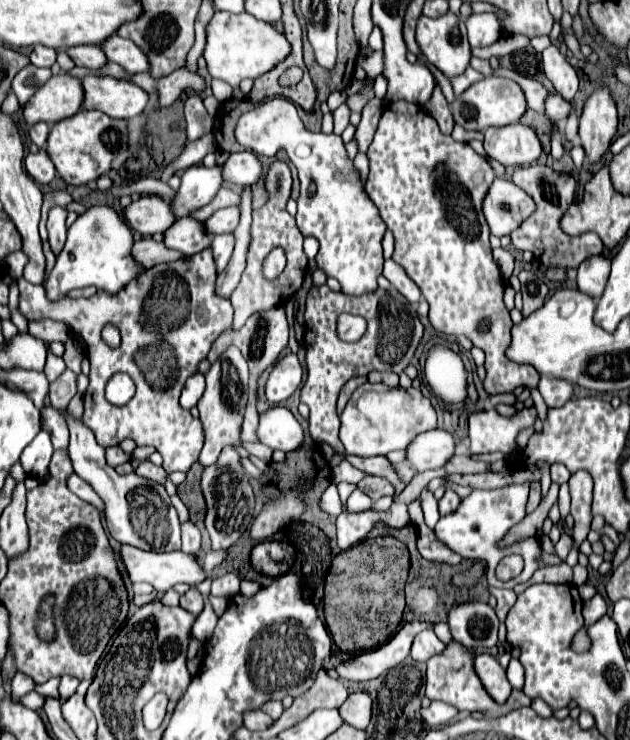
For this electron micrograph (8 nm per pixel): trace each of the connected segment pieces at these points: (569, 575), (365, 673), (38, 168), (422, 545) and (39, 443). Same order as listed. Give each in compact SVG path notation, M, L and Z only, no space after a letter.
M557 564L557 566L545 566L533 574L533 578L525 584L519 584L515 592L525 592L531 584L541 584L541 582L553 582L553 584L571 584L573 582L573 570L567 564Z
M407 622L387 644L379 646L377 650L357 654L349 662L337 666L339 676L345 680L357 680L357 682L379 678L389 668L398 666L409 656L413 638L425 628L433 628L433 624Z
M39 148L39 152L25 156L25 170L39 184L49 184L57 174L45 148Z
M415 500L413 504L409 504L409 512L411 512L411 520L413 520L413 524L415 524L415 528L417 528L417 534L419 534L417 548L419 548L421 556L427 558L427 560L431 560L431 562L441 562L441 564L451 564L451 566L461 564L461 556L455 554L455 552L451 552L447 546L443 546L443 544L435 538L433 530L429 530L429 528L425 526L419 500Z
M39 432L35 440L23 450L21 454L21 466L27 476L43 480L47 476L47 466L53 456L53 444L47 432Z

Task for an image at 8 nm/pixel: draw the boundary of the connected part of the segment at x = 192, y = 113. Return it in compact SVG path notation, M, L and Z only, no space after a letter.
M191 94L185 102L185 120L187 120L187 140L195 142L201 136L213 130L213 116L203 106L201 96Z

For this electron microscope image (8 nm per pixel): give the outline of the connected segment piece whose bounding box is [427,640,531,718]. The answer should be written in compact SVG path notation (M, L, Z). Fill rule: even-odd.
M451 640L441 654L431 656L431 660L427 660L427 698L431 702L437 700L437 702L451 704L457 710L469 710L469 712L477 710L477 712L485 714L487 718L499 718L511 710L531 706L531 698L525 696L521 690L513 690L505 704L495 704L495 700L491 700L487 690L483 688L479 676L475 674L473 658L475 656L472 649L455 642L455 640Z

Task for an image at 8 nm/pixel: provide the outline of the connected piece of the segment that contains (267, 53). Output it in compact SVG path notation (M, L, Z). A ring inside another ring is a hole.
M215 12L207 26L207 46L203 58L207 60L207 68L213 78L225 80L233 86L233 98L245 98L243 92L239 90L239 82L243 78L255 80L257 76L263 76L271 68L279 66L289 54L291 44L287 42L283 32L277 30L273 24L257 20L247 12L243 14Z

